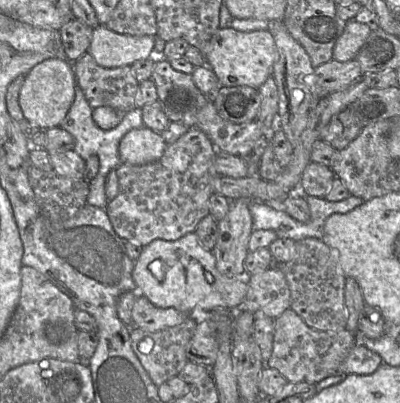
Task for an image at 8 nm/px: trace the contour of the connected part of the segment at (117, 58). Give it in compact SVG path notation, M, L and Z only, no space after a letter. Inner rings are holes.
M99 25L93 31L89 53L96 63L105 68L131 66L151 56L154 36L131 36L111 31Z

